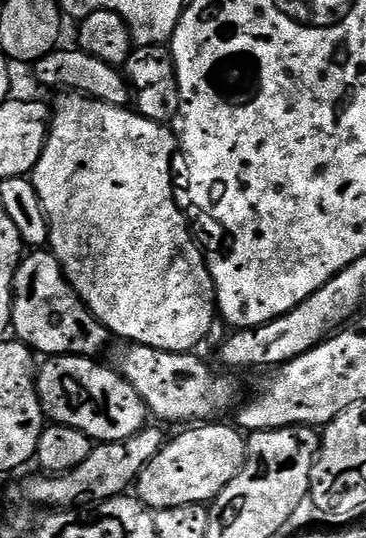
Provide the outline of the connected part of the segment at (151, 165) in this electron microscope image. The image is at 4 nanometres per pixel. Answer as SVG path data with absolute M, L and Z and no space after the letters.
M63 93L59 100L53 103L53 114L49 119L47 144L43 147L41 157L37 161L34 171L29 178L31 184L37 189L37 197L41 197L41 205L47 214L49 228L49 250L57 257L57 261L67 274L71 288L78 293L83 304L106 325L112 336L131 339L132 344L140 347L152 347L162 351L196 350L195 346L206 337L217 323L217 304L215 302L215 282L211 276L208 260L203 259L203 251L195 244L191 236L191 227L183 216L181 208L175 204L175 179L171 176L171 158L177 155L177 139L170 126L155 123L140 115L138 110L127 107L114 107L93 99L90 95L78 93Z

